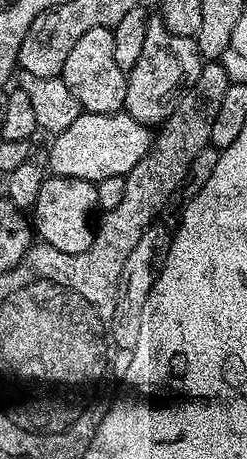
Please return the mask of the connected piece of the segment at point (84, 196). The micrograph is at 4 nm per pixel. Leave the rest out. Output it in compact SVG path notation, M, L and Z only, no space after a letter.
M51 174L40 185L40 197L32 208L32 226L37 238L60 253L84 253L94 240L98 188L80 177Z

